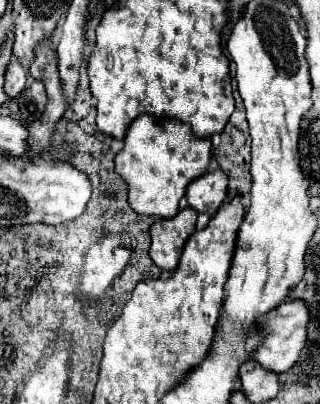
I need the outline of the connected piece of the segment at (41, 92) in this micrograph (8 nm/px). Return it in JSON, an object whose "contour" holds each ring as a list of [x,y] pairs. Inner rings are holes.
{"contour":[[[33,82],[29,88],[25,88],[23,94],[19,94],[19,110],[21,110],[21,122],[31,124],[33,120],[37,120],[47,104],[47,96],[45,96],[45,88],[41,82]]]}

